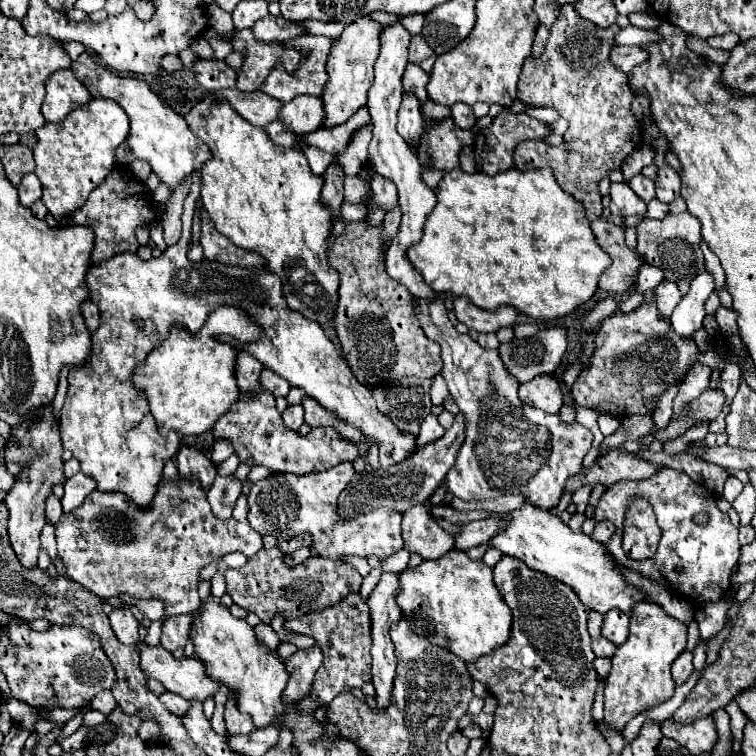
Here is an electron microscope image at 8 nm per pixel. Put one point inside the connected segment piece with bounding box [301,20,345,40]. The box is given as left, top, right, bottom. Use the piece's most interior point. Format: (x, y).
(330, 29)

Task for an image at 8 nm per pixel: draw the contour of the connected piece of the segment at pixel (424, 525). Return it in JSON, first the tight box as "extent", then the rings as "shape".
{"extent":[403,506,453,560],"shape":[[[413,506],[403,512],[403,540],[409,552],[421,554],[425,560],[441,558],[453,550],[453,536],[431,518],[427,506]]]}

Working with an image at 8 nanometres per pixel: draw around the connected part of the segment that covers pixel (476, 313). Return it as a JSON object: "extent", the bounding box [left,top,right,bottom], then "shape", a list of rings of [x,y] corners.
{"extent":[453,296,519,332],"shape":[[[465,296],[453,300],[453,312],[459,322],[463,322],[469,330],[477,330],[477,332],[497,332],[499,328],[513,326],[519,320],[517,310],[511,306],[501,306],[493,312],[487,312],[477,308]]]}

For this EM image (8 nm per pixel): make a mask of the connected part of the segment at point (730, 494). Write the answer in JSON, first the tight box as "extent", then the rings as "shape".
{"extent":[723,476,743,502],"shape":[[[729,476],[729,478],[727,478],[727,482],[725,482],[723,498],[725,498],[727,502],[733,502],[733,500],[741,494],[741,490],[743,490],[743,484],[741,484],[735,476]]]}

